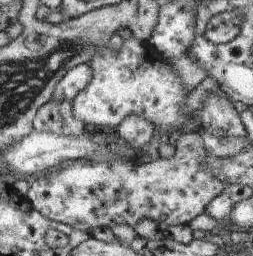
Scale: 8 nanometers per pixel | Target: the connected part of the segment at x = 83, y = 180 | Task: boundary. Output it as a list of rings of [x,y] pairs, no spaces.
[[[198,132],[183,133],[176,141],[172,157],[158,157],[148,163],[76,163],[61,170],[55,169],[39,177],[26,193],[31,208],[44,218],[66,224],[73,230],[91,232],[96,227],[114,228],[130,225],[132,229],[139,220],[157,221],[159,227],[188,225],[202,214],[222,191],[224,183],[204,165],[207,152]]]

